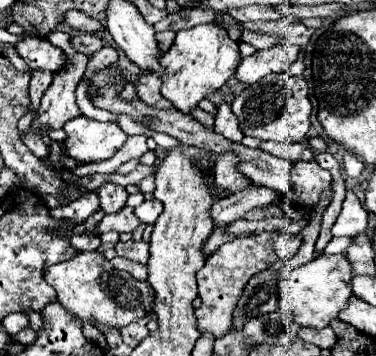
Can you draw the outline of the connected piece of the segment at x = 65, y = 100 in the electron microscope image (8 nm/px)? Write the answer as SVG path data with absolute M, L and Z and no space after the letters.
M50 32L50 34L48 34L48 40L50 40L56 48L60 48L60 50L64 52L64 56L66 56L66 64L60 68L60 72L54 74L52 84L48 86L48 90L46 90L44 96L42 96L40 114L38 114L38 118L32 122L32 130L34 130L34 132L40 132L42 126L48 126L48 128L62 128L66 120L76 118L76 116L82 114L82 112L78 110L78 106L76 106L74 90L76 90L78 82L82 80L82 74L84 74L84 70L86 70L86 64L88 64L90 56L92 56L92 54L76 52L74 46L72 46L72 42L70 42L70 34L64 34L64 32Z

